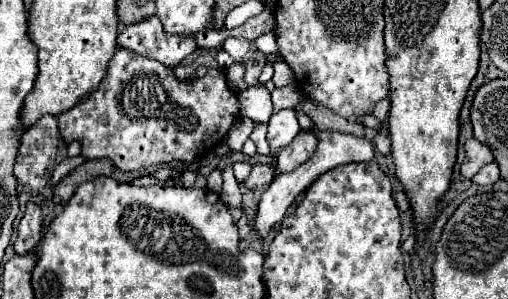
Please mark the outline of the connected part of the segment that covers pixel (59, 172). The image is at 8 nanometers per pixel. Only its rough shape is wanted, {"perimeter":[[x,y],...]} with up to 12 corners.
{"perimeter":[[83,156],[65,158],[51,176],[51,186],[57,186],[73,168],[85,162]]}

